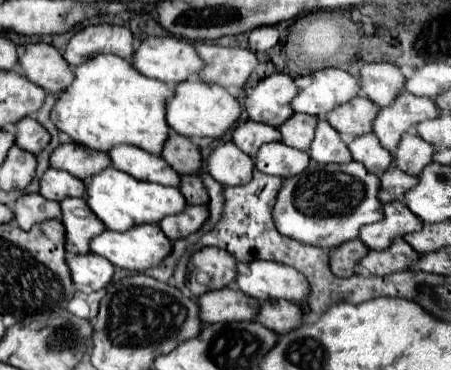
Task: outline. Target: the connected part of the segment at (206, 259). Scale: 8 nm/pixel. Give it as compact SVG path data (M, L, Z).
M201 248L197 250L187 264L189 272L205 272L211 276L207 288L209 290L219 290L223 286L229 286L235 276L237 276L237 262L235 258L221 248Z

